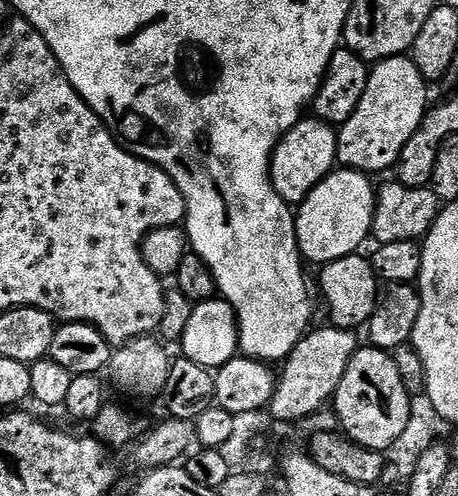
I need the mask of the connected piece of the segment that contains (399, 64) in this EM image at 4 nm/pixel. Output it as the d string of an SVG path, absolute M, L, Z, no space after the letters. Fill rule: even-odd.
M402 55L386 61L376 62L370 68L367 91L355 107L355 115L340 126L337 138L337 165L347 169L358 169L361 173L378 175L384 169L396 166L407 139L415 135L427 110L430 108L430 86L425 76L415 67L412 56Z

